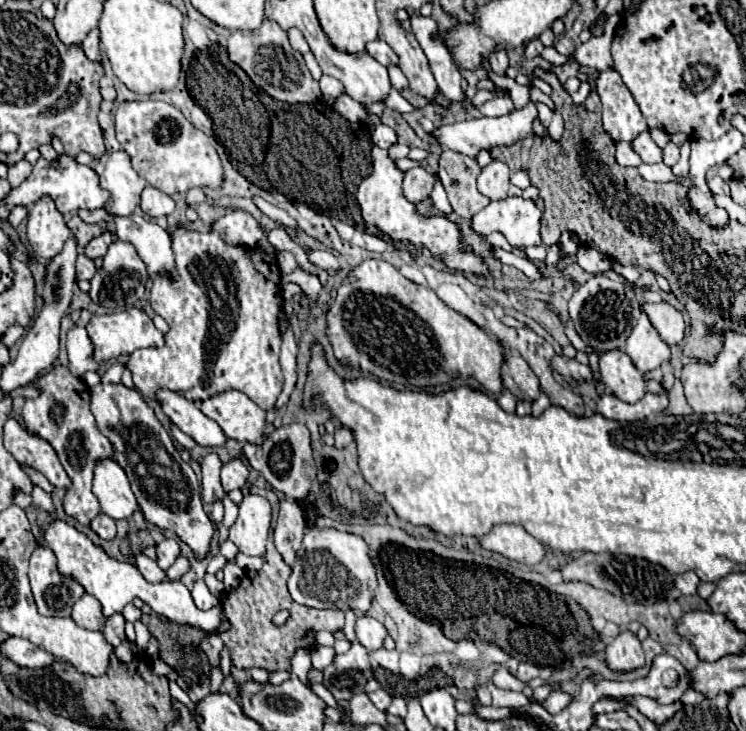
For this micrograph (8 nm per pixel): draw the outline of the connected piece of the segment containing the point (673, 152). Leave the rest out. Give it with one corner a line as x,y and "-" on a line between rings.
669,141
667,147
663,149
663,163
671,167
677,159
679,159
679,147
677,147
673,141

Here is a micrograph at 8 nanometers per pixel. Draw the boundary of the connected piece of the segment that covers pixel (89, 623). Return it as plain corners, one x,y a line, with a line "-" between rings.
85,593
75,605
73,605
73,613
71,613
73,621
83,627
83,629
89,629
89,631
103,631
105,627
105,617
101,613
101,605
99,601

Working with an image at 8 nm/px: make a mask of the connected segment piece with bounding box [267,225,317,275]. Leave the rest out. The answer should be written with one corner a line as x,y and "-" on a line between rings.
277,225
275,229
271,229
267,237
269,237
269,243
271,243
277,251
291,251
291,253
295,255
295,259
297,259
297,263
299,263
301,269
305,269
305,271
317,275
317,269
309,263
305,251
297,245
297,241
295,241
295,239
293,239
281,225

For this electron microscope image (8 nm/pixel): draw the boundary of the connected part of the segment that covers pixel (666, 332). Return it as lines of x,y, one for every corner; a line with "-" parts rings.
661,301
661,303
643,303
641,307
663,341
667,341
669,345
677,345
683,341
685,321
683,315
673,305

